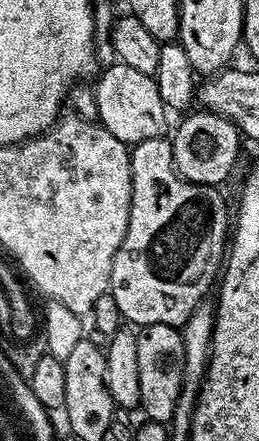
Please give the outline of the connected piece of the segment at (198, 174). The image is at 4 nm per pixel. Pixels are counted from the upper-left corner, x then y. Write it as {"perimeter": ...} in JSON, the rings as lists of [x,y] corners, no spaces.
{"perimeter":[[[204,108],[199,111],[185,115],[176,132],[173,131],[171,142],[175,168],[184,180],[217,187],[223,185],[238,160],[242,134],[236,124],[225,116]]]}

